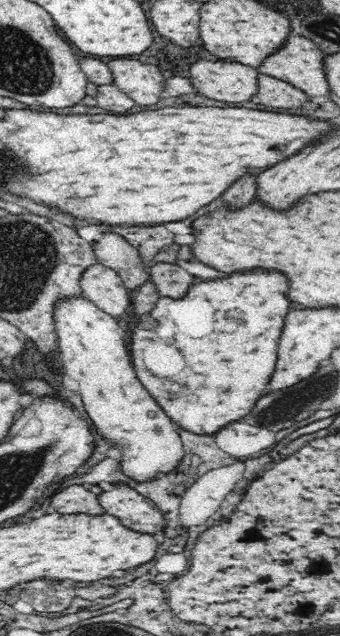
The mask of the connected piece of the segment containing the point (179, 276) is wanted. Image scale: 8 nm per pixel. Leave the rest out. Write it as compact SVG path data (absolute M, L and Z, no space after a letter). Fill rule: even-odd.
M157 262L151 267L149 276L156 285L159 296L172 299L182 298L188 287L197 281L195 277L176 263Z

